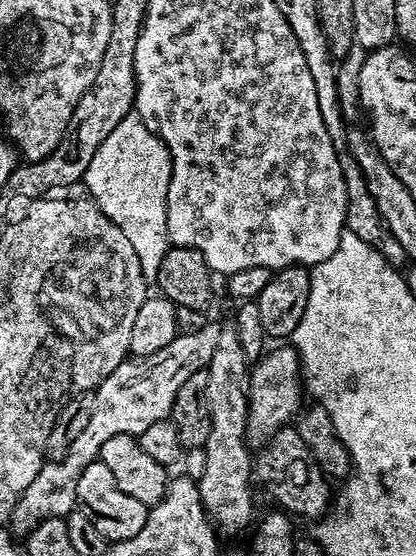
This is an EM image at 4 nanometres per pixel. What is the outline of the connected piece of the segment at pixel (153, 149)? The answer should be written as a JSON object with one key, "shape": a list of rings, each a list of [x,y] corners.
{"shape":[[[138,113],[127,115],[101,141],[101,149],[83,174],[90,198],[111,218],[113,225],[125,233],[137,261],[141,261],[141,273],[148,281],[155,281],[161,261],[169,248],[167,238],[167,194],[171,180],[171,154],[152,128],[146,127]]]}

